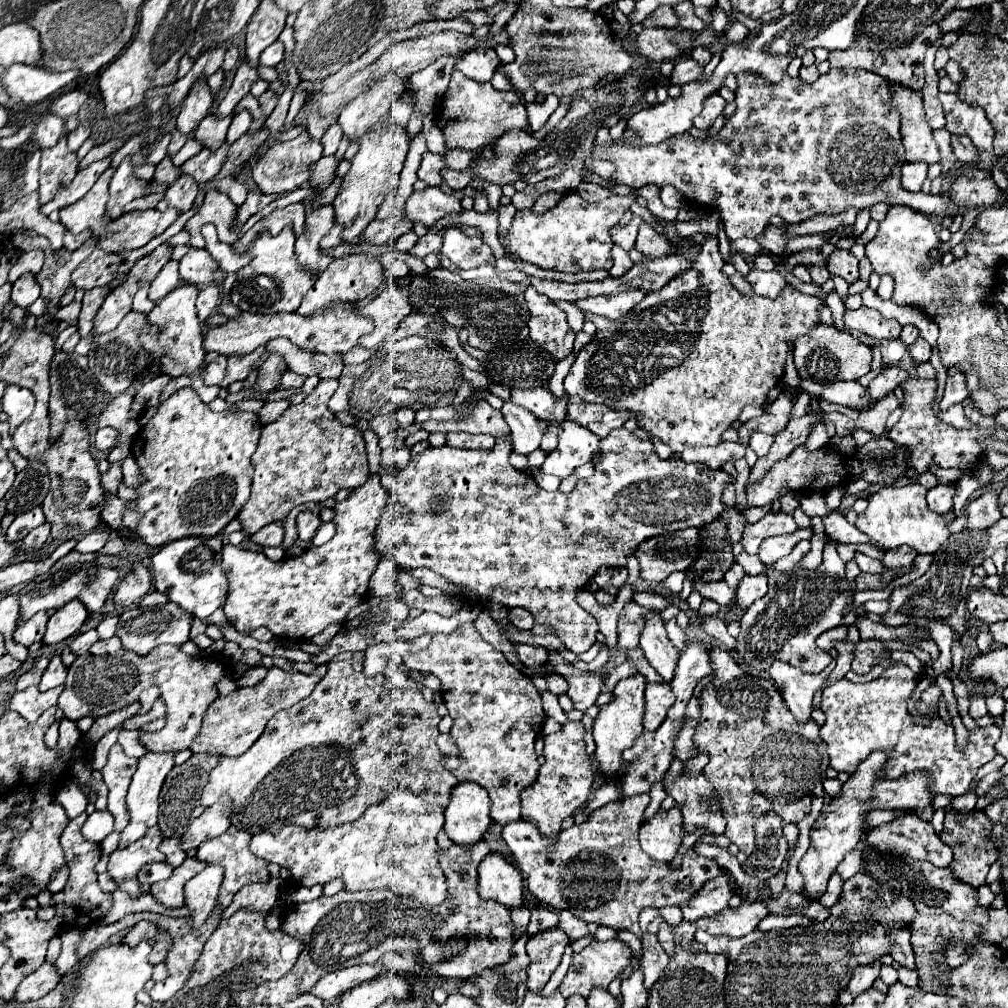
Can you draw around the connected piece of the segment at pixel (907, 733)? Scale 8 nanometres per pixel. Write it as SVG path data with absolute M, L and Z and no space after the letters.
M891 661L891 665L869 683L841 679L827 687L821 701L827 721L819 735L821 741L827 743L829 765L837 771L853 773L857 765L867 759L867 755L881 749L887 755L881 779L894 780L907 773L925 771L931 781L929 791L933 795L963 795L969 791L977 769L995 757L993 745L997 743L1001 729L995 725L975 727L975 731L969 731L965 749L957 749L953 725L947 725L941 717L935 717L929 725L917 725L909 715L907 699L911 697L915 683L917 675L905 663Z

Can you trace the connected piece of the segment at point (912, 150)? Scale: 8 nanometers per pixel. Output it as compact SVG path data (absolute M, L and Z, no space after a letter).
M901 83L891 85L891 107L901 115L901 141L905 147L905 161L937 163L939 151L933 141L931 127L925 119L921 93Z

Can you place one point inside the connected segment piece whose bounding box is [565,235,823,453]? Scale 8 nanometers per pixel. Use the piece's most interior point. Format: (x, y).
(689, 375)

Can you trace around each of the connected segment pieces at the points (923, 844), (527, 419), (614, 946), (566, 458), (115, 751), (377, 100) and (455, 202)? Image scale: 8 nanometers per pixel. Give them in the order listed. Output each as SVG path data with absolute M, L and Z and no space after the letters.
M913 813L879 825L875 829L875 845L869 847L879 849L881 853L925 859L935 867L949 867L953 859L951 849L943 845L933 827Z
M508 400L504 402L501 412L511 429L513 437L513 451L515 453L531 453L539 449L541 443L541 431L539 431L538 419L521 406Z
M593 939L581 953L573 955L569 971L561 983L563 997L587 997L597 985L609 985L609 975L619 975L630 963L633 953L619 939L605 943Z
M563 421L559 425L559 445L555 447L555 451L549 453L549 457L545 459L541 469L543 469L543 473L553 473L559 479L565 479L567 475L571 475L575 471L575 467L589 463L595 449L599 449L599 437L595 433L591 433L589 429L585 429L583 425L579 425L575 421Z
M113 745L107 765L103 767L103 781L109 790L107 810L114 817L114 830L117 833L121 833L129 825L126 795L135 769L137 759L127 757L119 745Z
M389 71L383 79L375 81L365 93L355 97L345 109L337 123L343 127L343 133L355 141L367 133L389 109L391 101L399 97L407 87L407 79Z
M427 187L423 191L413 191L405 205L407 217L413 223L425 223L427 227L449 213L461 213L461 201L457 197L445 195L439 187Z

